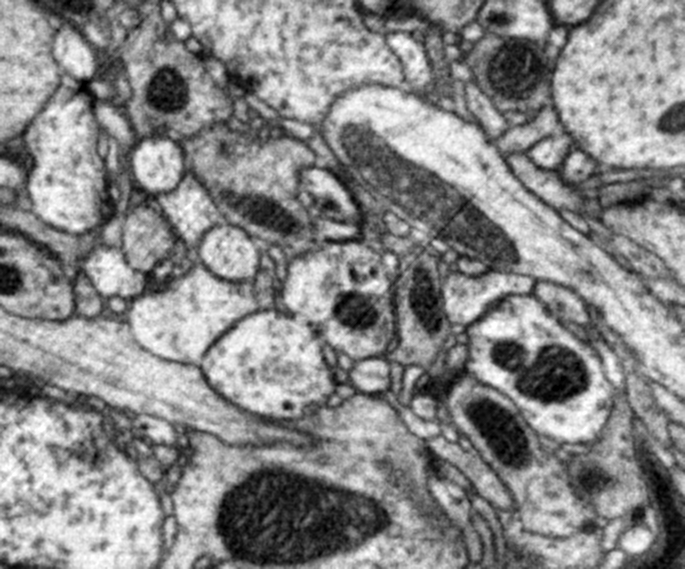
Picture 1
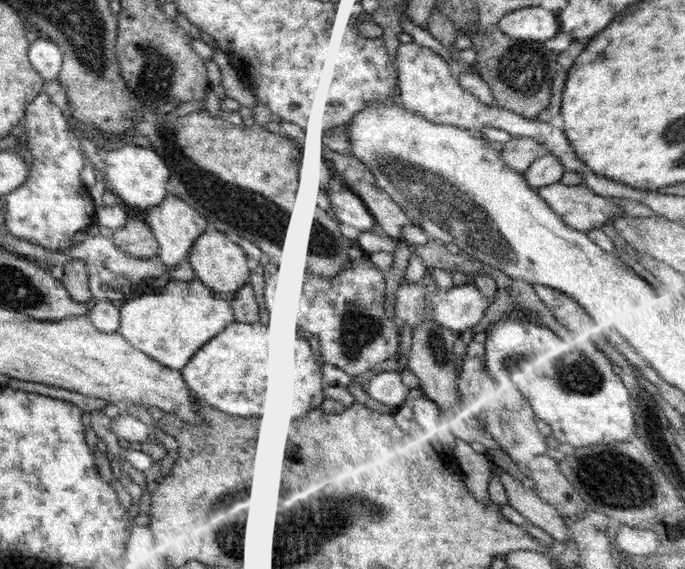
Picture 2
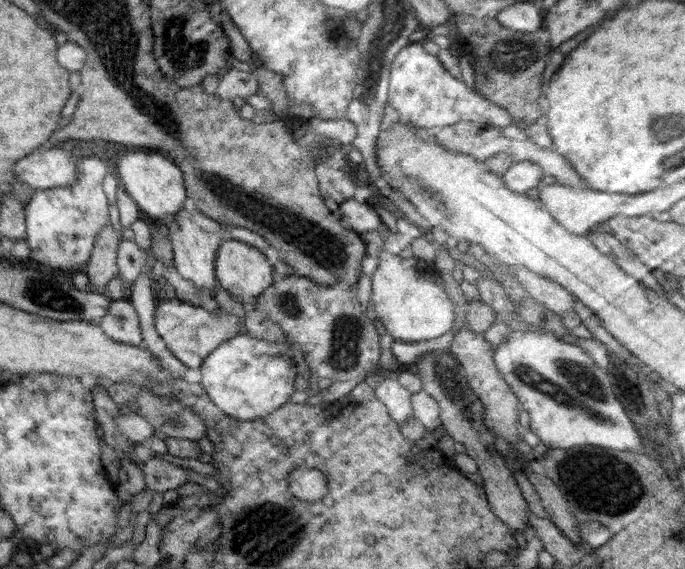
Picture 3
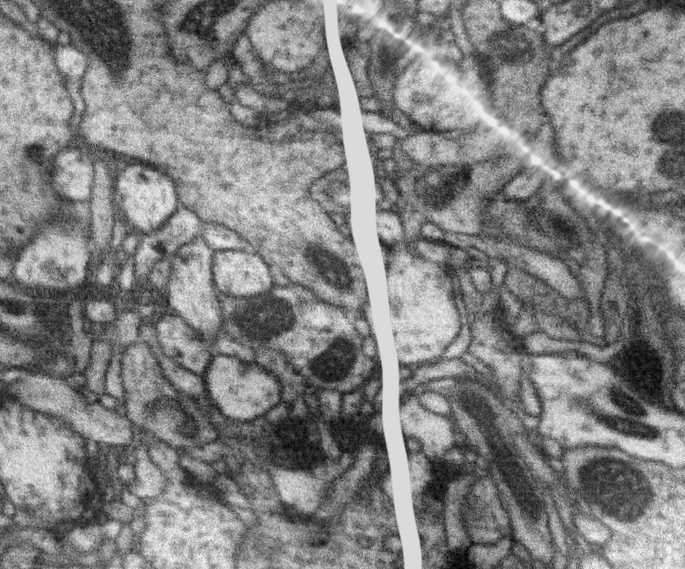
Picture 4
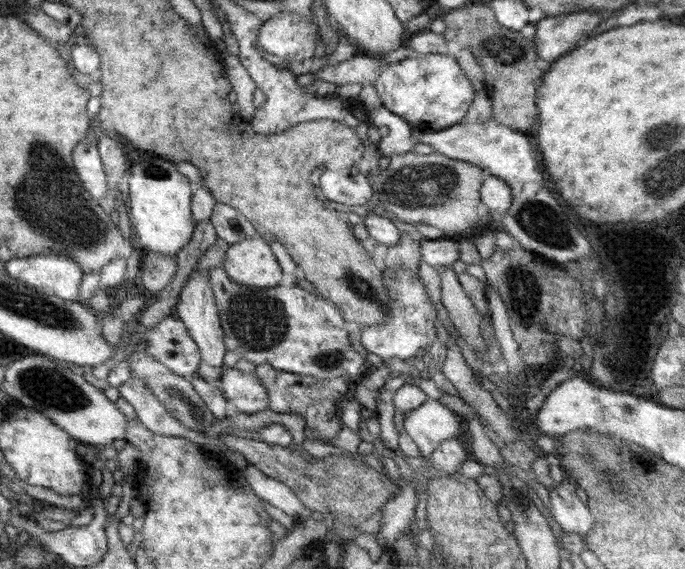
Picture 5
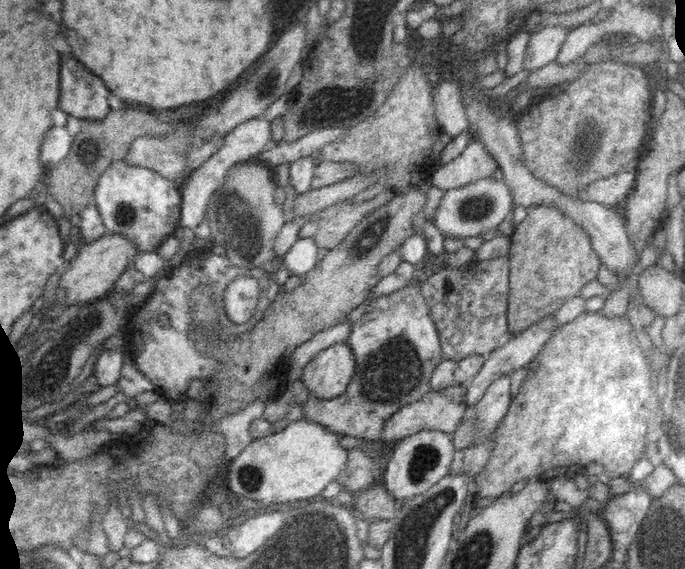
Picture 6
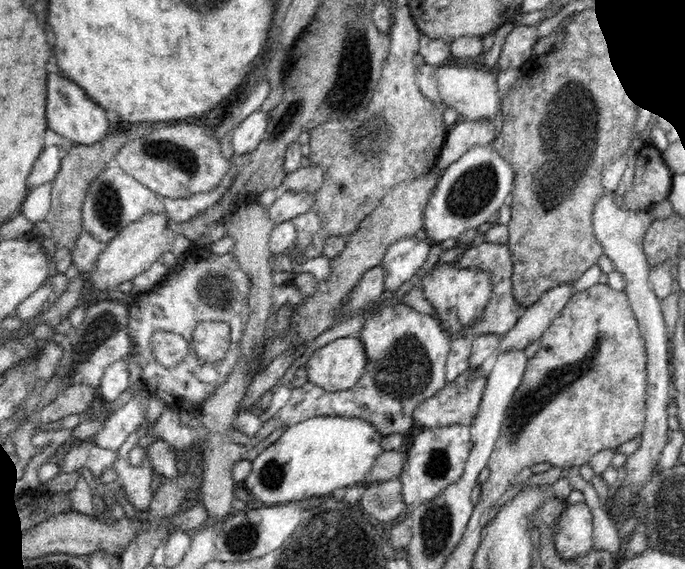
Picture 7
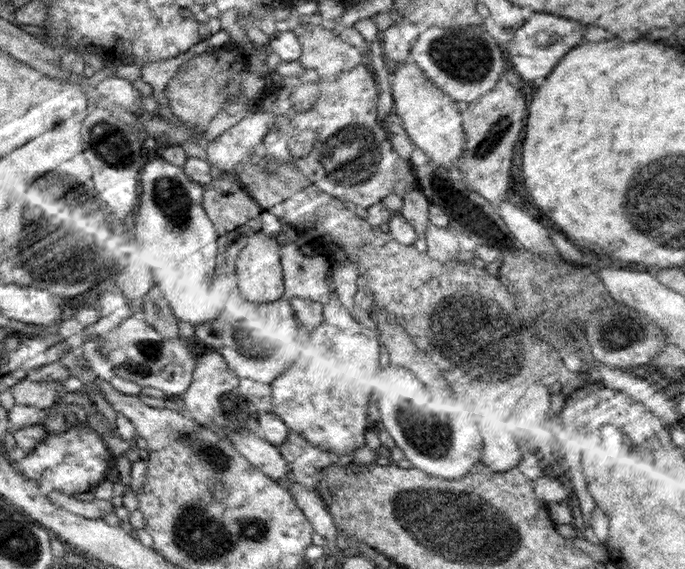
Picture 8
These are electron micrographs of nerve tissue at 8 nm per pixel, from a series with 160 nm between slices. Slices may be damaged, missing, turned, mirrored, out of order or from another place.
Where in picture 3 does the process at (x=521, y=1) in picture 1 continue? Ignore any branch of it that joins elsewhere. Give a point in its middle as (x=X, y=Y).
(x=519, y=17)

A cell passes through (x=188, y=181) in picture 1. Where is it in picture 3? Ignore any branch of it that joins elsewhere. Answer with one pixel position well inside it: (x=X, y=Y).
(x=195, y=238)

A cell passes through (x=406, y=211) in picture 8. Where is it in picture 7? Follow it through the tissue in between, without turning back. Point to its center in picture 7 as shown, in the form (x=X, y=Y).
(x=287, y=206)

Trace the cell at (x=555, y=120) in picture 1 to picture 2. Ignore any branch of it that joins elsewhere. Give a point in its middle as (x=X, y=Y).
(x=519, y=153)

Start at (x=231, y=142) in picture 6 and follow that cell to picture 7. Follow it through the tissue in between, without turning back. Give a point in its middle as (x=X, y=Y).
(x=247, y=136)

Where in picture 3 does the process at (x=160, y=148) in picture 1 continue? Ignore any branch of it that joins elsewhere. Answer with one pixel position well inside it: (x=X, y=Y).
(x=157, y=184)

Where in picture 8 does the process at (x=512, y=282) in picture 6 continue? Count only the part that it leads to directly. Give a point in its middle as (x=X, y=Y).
(x=486, y=542)

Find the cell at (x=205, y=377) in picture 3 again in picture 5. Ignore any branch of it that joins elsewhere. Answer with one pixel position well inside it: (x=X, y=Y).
(x=246, y=394)

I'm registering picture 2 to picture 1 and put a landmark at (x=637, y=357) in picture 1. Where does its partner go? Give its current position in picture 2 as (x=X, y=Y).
(x=648, y=356)

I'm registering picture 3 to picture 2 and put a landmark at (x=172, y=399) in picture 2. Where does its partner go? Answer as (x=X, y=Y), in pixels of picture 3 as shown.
(x=189, y=399)

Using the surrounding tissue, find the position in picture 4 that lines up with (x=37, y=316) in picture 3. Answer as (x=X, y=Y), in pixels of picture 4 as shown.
(x=34, y=321)

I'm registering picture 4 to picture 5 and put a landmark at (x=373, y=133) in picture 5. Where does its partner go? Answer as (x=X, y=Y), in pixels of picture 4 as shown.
(x=387, y=136)

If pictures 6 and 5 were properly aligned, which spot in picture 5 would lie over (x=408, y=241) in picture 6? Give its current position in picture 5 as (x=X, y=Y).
(x=380, y=353)

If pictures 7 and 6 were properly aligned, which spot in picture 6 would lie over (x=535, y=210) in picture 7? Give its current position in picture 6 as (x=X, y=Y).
(x=539, y=223)

